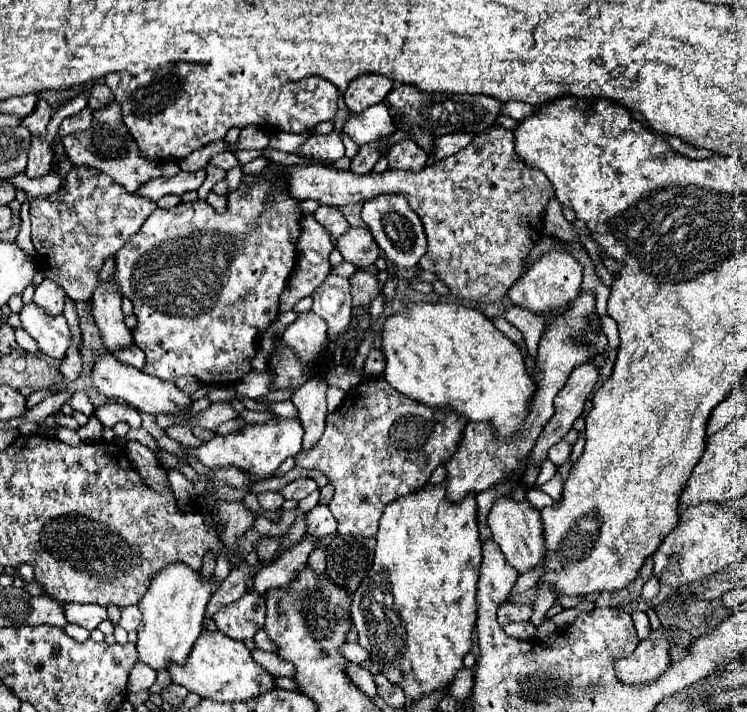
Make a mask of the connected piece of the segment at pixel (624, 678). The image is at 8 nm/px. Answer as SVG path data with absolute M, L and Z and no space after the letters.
M664 627L650 631L632 655L616 661L616 673L622 683L650 683L670 667L672 643L664 639Z

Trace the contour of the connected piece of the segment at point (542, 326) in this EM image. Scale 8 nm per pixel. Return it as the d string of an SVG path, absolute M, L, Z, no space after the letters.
M512 305L512 307L504 313L504 319L508 319L516 329L522 331L522 335L524 335L524 339L526 339L528 355L530 355L530 357L536 357L538 341L540 341L540 337L542 337L542 335L546 333L546 329L548 329L546 317L544 317L544 315L530 313L530 311L522 309L522 307Z

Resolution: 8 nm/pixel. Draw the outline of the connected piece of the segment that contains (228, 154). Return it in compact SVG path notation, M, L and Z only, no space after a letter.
M224 151L224 153L218 153L216 157L212 157L210 163L224 169L224 171L230 171L232 167L238 165L238 159L236 159L236 155L232 151Z

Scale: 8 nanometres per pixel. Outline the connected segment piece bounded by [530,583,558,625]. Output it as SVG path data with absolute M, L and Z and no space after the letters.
M538 583L536 599L534 599L534 605L532 605L534 613L532 613L532 619L530 619L530 621L532 621L534 625L544 623L544 621L546 621L546 613L548 613L548 609L556 603L556 599L558 599L558 595L556 595L556 591L554 591L548 583Z

